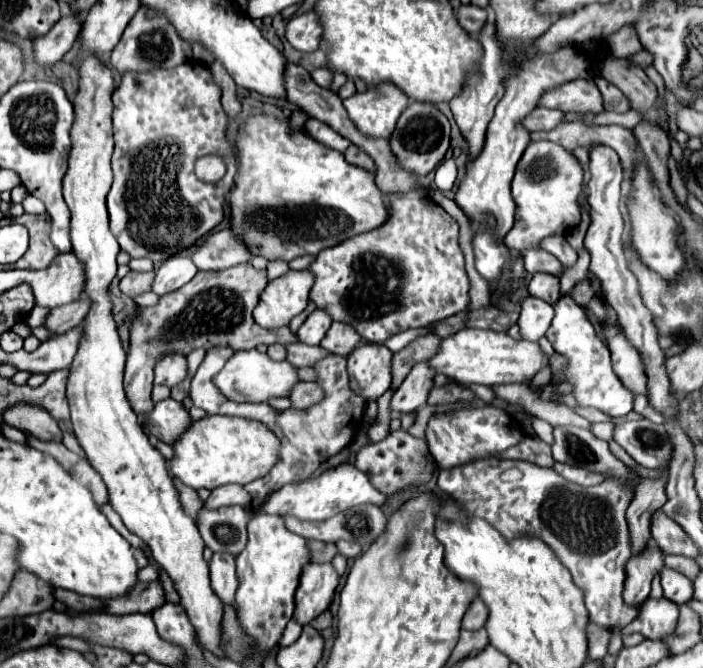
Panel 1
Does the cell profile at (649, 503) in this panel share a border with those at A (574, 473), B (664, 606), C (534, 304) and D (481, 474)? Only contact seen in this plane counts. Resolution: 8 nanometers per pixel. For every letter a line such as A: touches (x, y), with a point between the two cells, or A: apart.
A: apart
B: apart
C: apart
D: touches (627, 525)

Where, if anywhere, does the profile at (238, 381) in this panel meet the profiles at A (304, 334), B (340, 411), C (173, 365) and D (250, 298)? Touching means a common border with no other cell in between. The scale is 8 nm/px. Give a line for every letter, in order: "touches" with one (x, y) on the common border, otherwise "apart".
A: apart
B: touches (224, 395)
C: apart
D: touches (243, 350)

